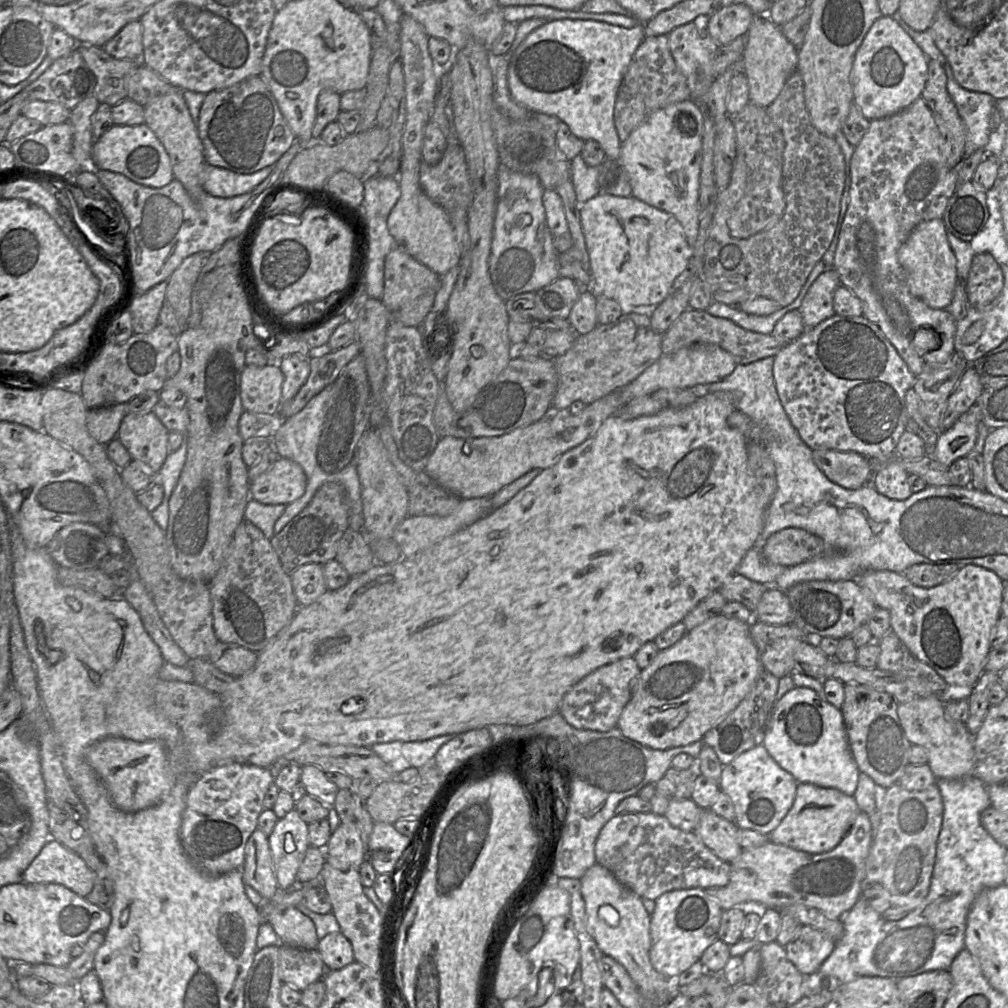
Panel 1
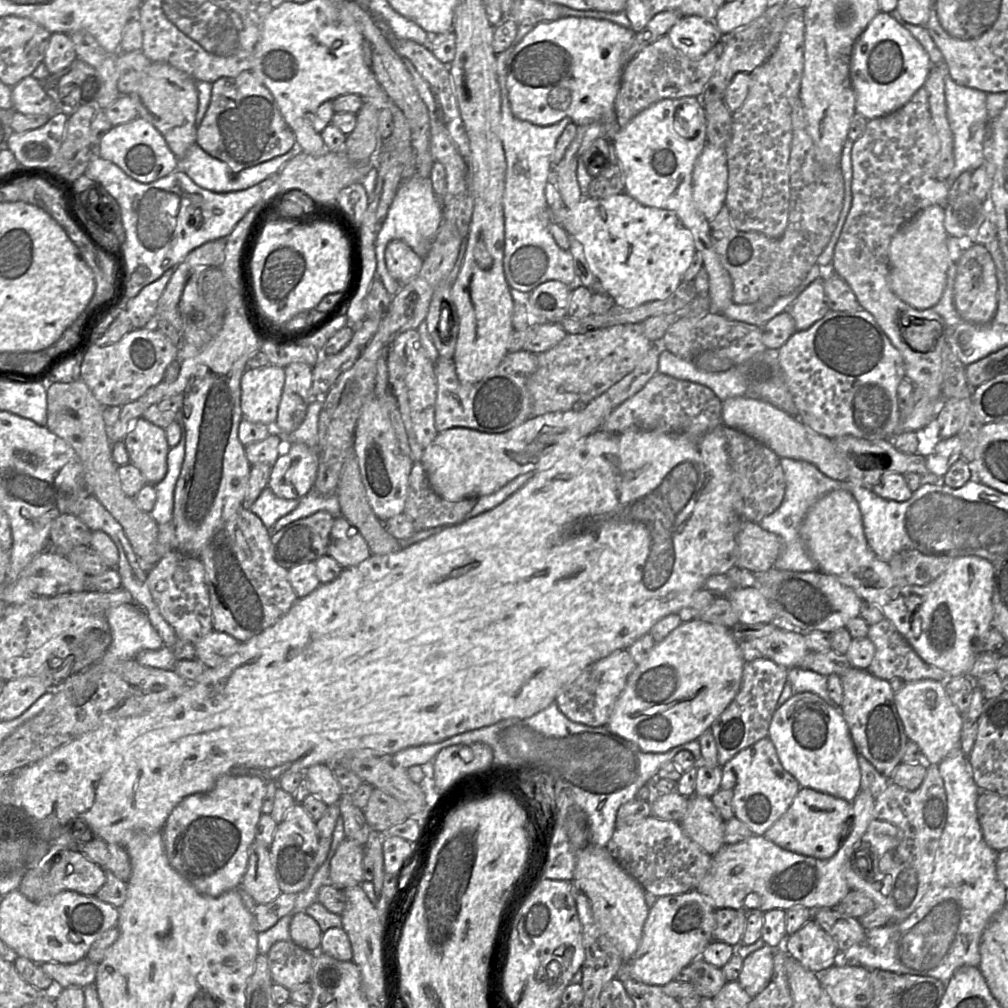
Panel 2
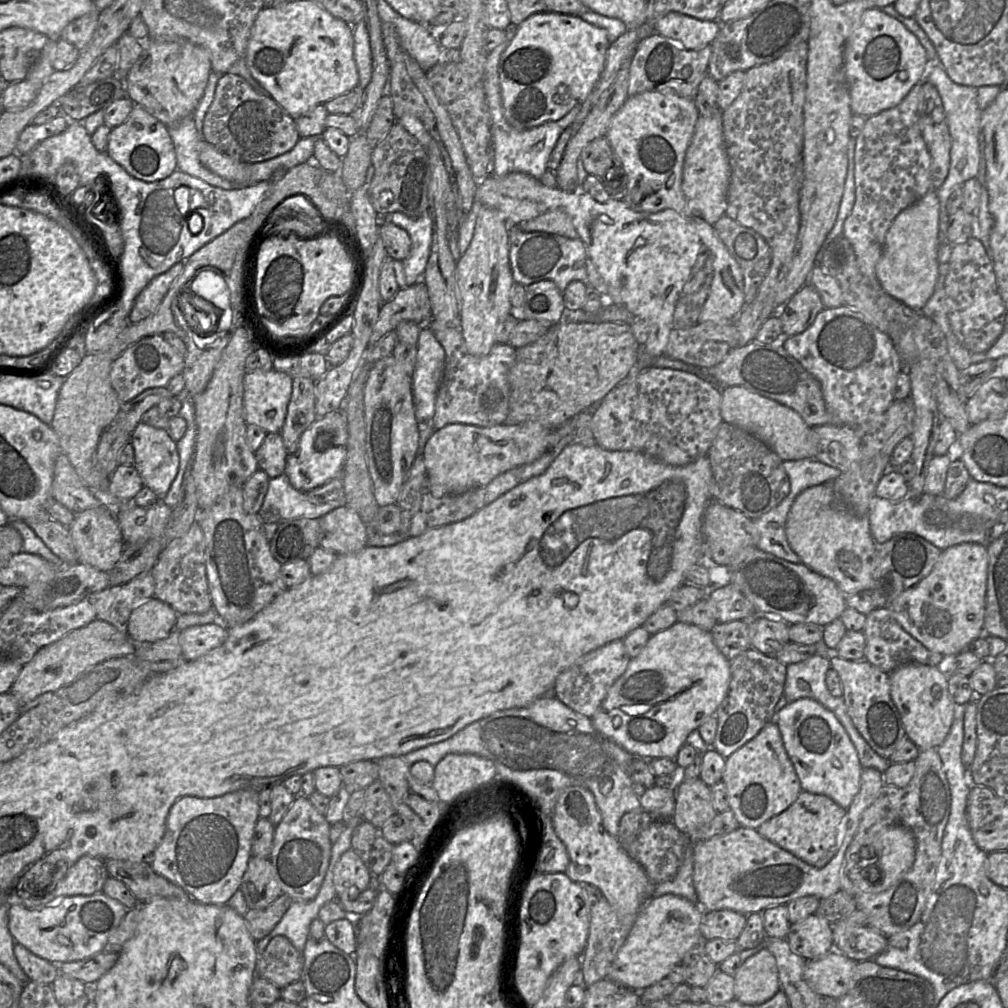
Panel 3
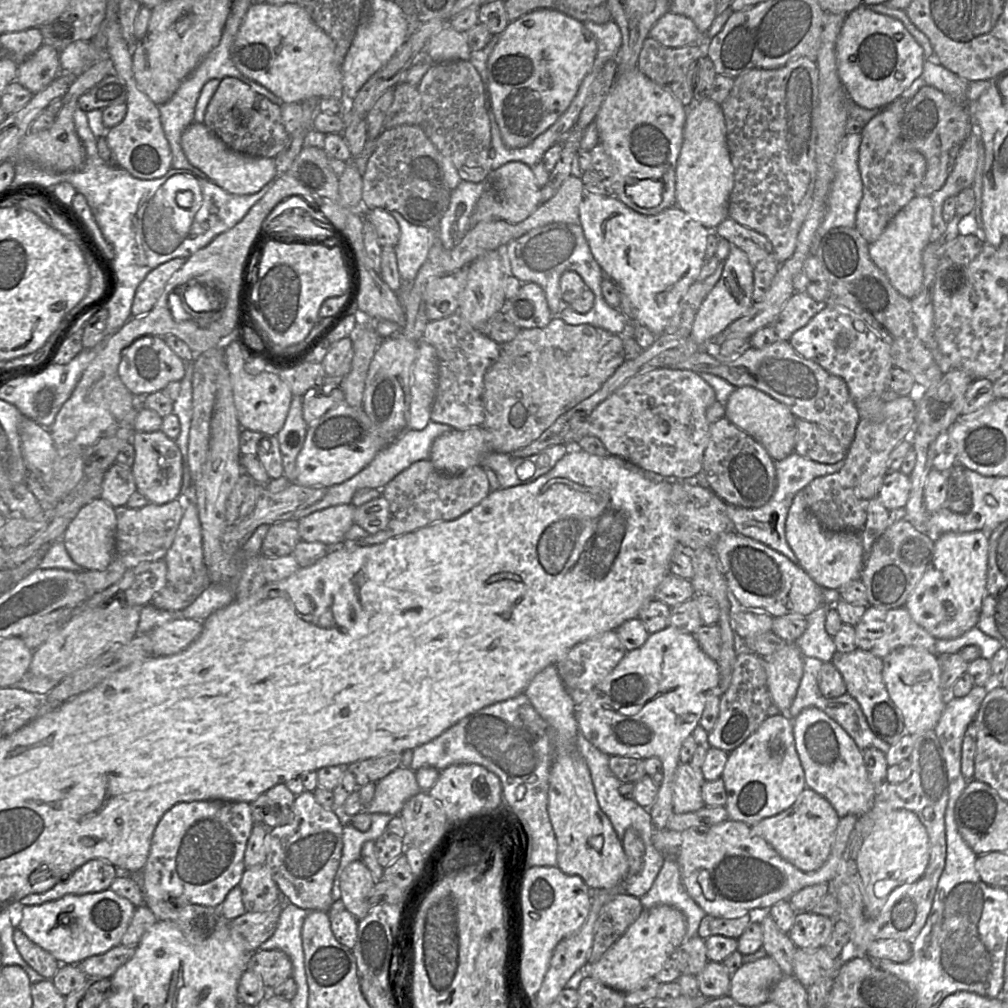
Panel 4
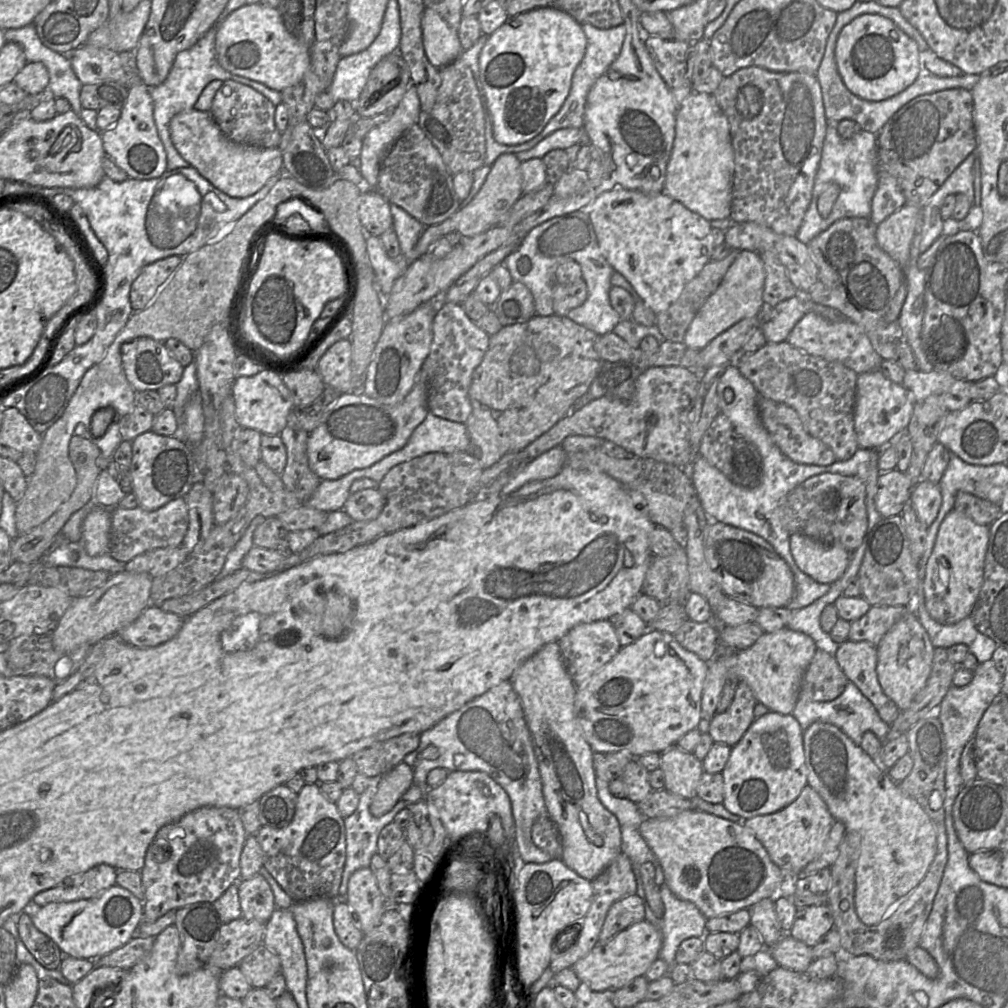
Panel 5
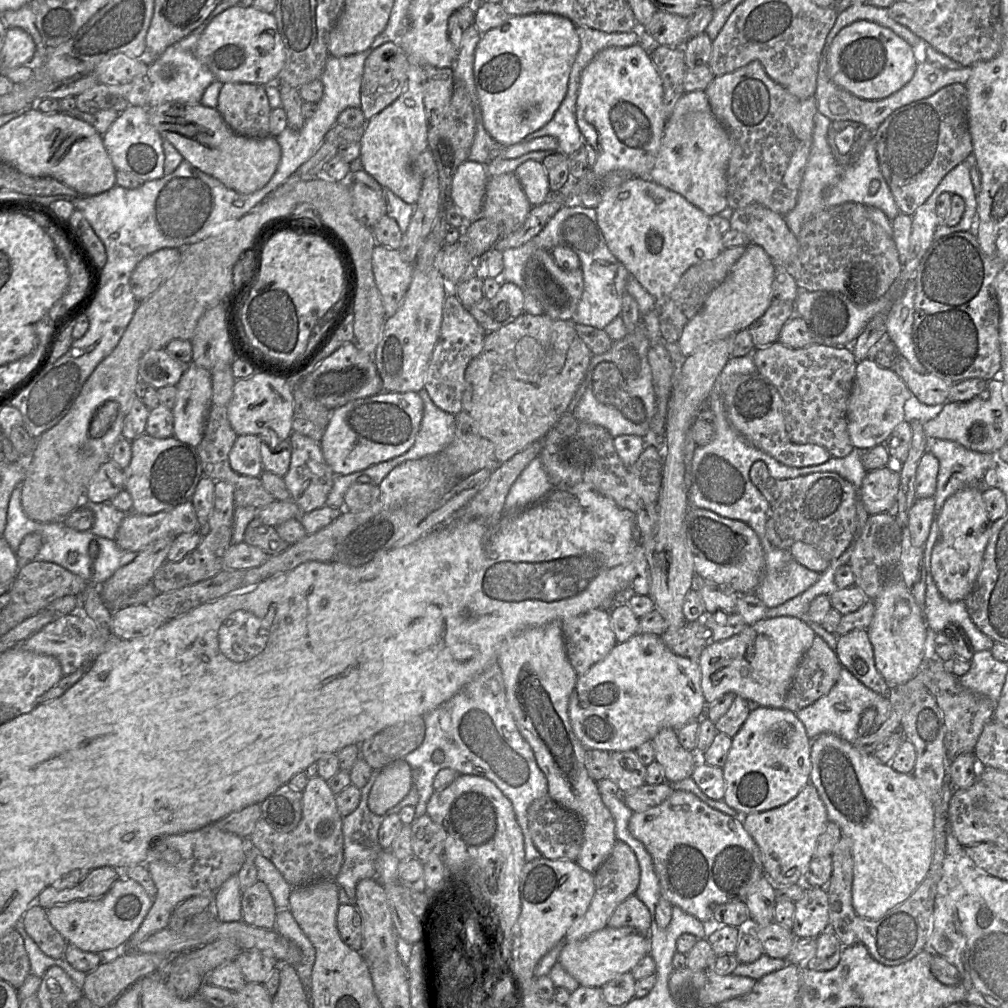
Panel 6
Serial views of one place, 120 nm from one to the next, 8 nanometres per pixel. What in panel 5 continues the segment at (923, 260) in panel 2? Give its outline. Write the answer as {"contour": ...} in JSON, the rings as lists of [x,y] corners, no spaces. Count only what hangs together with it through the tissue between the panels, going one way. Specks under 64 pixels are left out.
{"contour":[[[904,205],[877,225],[879,246],[904,269],[909,260],[911,245],[921,222],[921,209]]]}

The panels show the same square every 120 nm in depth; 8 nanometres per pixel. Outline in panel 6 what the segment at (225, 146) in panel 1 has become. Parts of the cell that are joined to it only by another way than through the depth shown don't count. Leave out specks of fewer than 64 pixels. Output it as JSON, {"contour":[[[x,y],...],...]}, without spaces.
{"contour":[[[223,83],[216,109],[237,134],[250,138],[270,136],[270,107],[264,85]]]}

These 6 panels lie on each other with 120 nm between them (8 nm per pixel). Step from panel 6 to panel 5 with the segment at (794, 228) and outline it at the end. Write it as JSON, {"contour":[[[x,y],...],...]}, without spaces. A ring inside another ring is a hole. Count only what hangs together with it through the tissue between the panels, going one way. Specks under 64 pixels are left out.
{"contour":[[[829,122],[822,148],[822,155],[818,171],[814,180],[812,199],[805,213],[802,224],[796,237],[804,244],[808,244],[815,236],[825,231],[835,221],[849,217],[870,217],[871,203],[878,184],[878,154],[877,154],[877,133],[861,130],[851,138],[843,138],[837,131],[836,122]],[[835,181],[840,187],[839,195],[827,217],[822,217],[818,211],[818,198],[824,189],[824,185]]]}

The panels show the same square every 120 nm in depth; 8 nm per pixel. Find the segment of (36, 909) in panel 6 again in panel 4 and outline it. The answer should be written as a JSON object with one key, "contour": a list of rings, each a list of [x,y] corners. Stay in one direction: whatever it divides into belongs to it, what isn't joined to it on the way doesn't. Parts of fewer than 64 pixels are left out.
{"contour":[[[19,928],[13,936],[16,948],[25,962],[45,979],[52,979],[59,969],[59,961],[52,954],[33,943]]]}

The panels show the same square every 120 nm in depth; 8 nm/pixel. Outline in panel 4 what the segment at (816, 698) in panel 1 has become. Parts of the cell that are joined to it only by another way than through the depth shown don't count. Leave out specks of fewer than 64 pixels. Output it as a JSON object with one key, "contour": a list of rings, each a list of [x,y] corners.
{"contour":[[[808,707],[793,719],[793,733],[796,750],[805,772],[806,787],[825,797],[840,818],[847,815],[860,817],[873,809],[877,789],[868,778],[863,751],[859,749],[850,735],[836,721],[822,710],[816,707]]]}

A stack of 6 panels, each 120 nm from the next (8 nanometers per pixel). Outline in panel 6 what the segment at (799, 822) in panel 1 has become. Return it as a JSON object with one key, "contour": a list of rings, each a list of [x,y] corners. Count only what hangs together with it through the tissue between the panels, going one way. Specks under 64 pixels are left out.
{"contour":[[[810,782],[788,803],[766,811],[747,814],[743,825],[758,845],[764,876],[776,887],[802,883],[803,874],[814,857],[819,837],[830,820],[817,789]]]}

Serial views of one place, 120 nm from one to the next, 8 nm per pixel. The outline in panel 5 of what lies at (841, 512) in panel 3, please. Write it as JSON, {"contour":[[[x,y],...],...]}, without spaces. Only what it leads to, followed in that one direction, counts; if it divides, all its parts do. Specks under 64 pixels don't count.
{"contour":[[[800,533],[791,534],[789,541],[798,567],[819,583],[833,583],[849,565],[851,553],[843,547],[825,544]]]}

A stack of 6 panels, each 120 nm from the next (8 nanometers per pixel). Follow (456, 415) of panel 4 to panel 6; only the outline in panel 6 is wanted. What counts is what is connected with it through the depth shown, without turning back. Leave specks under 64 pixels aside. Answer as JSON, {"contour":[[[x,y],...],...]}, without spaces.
{"contour":[[[454,294],[446,296],[443,303],[440,336],[427,366],[423,388],[441,410],[451,415],[460,412],[465,389],[465,370],[470,361],[481,352],[486,333]]]}

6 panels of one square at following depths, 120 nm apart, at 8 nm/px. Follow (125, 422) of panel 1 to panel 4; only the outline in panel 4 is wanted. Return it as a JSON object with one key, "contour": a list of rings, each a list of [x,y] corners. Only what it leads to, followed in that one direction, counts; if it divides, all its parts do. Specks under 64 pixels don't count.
{"contour":[[[159,430],[156,432],[134,432],[131,443],[135,450],[131,469],[137,491],[144,495],[149,503],[157,505],[181,499],[184,494],[182,454],[175,440],[170,439]]]}

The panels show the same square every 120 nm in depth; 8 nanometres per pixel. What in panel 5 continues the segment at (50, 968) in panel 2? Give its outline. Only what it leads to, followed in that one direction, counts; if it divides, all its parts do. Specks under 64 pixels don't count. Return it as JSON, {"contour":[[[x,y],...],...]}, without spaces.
{"contour":[[[135,935],[122,947],[95,960],[95,965],[128,970],[149,954],[154,938]]]}

